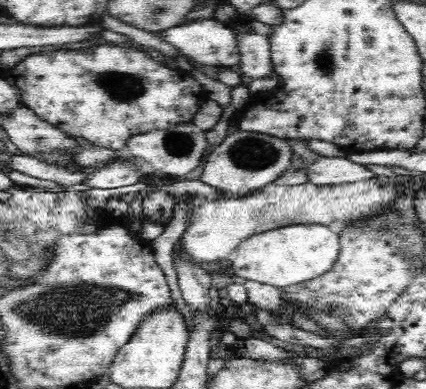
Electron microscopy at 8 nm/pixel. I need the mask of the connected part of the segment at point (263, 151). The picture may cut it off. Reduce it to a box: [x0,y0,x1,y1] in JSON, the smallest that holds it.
[200,128,293,198]

